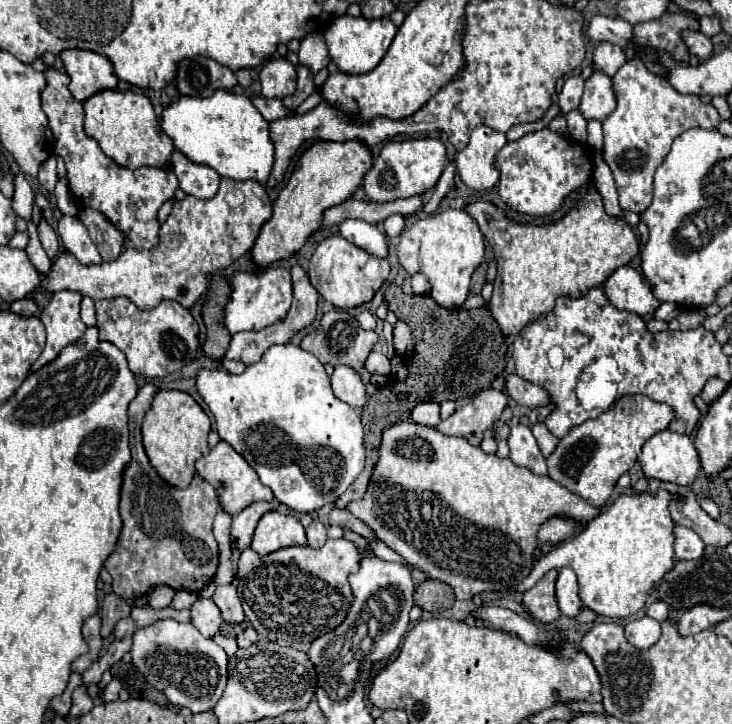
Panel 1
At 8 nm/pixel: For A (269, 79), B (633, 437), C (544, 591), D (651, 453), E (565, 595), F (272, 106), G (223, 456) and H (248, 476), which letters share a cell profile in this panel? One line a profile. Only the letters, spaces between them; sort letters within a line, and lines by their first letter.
A
B
C
D
E
F
G H

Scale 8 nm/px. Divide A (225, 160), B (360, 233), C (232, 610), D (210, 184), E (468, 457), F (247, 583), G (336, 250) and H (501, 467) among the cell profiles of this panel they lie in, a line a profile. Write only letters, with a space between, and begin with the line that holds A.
A
B
C
D
E H
F
G

